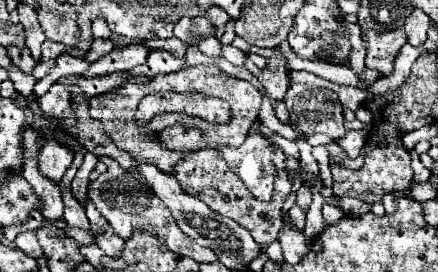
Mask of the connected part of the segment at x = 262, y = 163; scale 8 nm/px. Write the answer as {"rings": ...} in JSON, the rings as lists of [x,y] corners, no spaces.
{"rings":[[[253,121],[249,135],[243,145],[239,147],[217,147],[221,155],[225,155],[225,161],[231,171],[243,183],[247,189],[261,201],[271,199],[273,181],[277,177],[277,167],[273,165],[273,143],[261,133],[261,121]]]}

